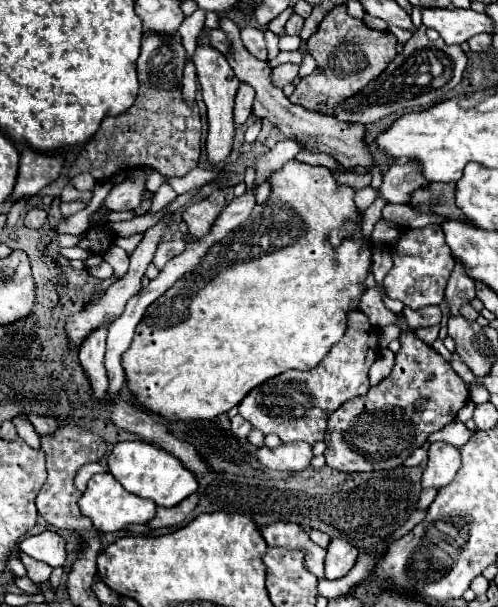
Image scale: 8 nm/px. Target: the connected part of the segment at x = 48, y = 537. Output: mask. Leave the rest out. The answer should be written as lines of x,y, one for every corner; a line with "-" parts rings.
42,531
20,543
20,551
30,557
58,567
66,561
66,539
54,531

